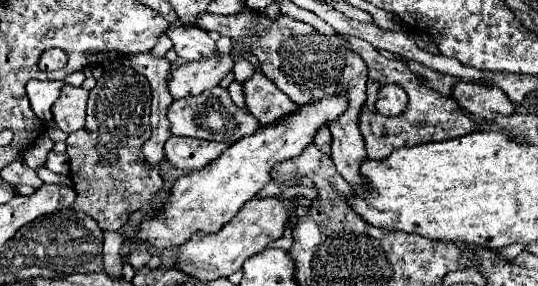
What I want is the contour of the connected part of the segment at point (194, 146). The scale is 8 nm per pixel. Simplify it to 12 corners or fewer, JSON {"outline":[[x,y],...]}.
{"outline":[[169,137],[167,161],[177,169],[203,169],[229,145]]}

